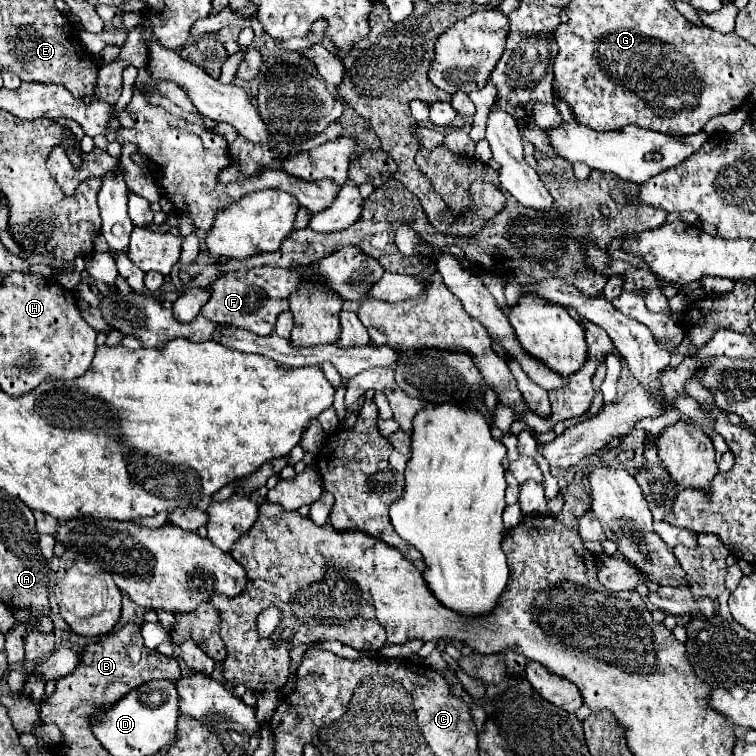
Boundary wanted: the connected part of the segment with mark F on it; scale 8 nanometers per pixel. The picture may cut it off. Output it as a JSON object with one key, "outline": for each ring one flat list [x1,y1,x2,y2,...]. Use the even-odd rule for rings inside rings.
{"outline":[[272,266,226,272,212,284,212,296,200,314,216,324,238,326,258,336,268,336,274,330,278,314,288,308,286,302,288,294,296,290,298,284,300,284,300,276,294,270,282,270]]}

